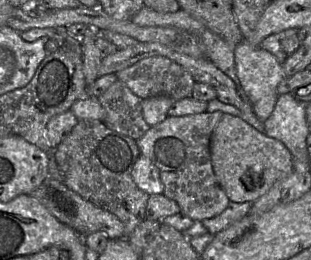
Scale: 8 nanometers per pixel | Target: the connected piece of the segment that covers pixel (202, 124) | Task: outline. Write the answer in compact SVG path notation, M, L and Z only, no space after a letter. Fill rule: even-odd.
M215 111L180 117L168 116L164 121L150 127L143 137L136 140L140 153L148 157L159 169L160 179L164 185L163 194L174 200L180 207L180 213L193 221L213 218L222 213L230 203L213 171L210 152L211 135L223 115L223 112Z

